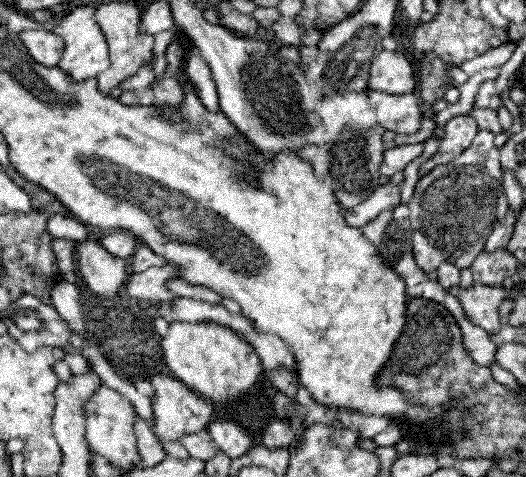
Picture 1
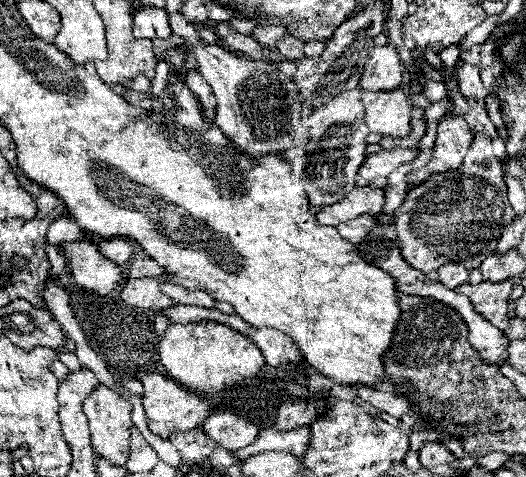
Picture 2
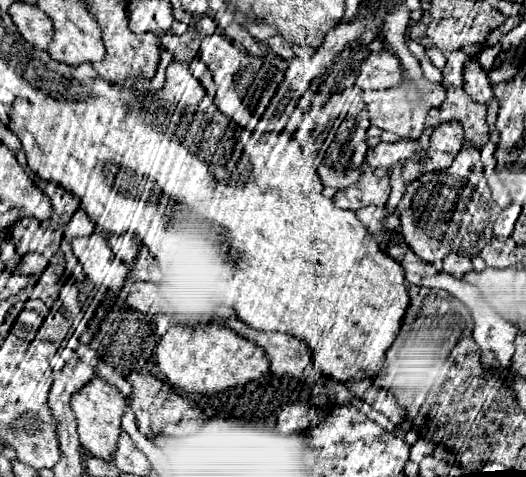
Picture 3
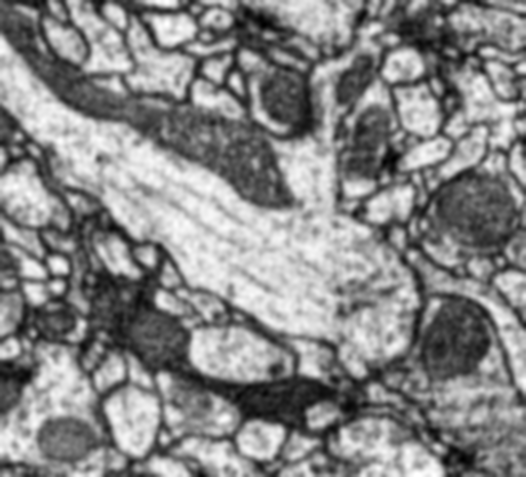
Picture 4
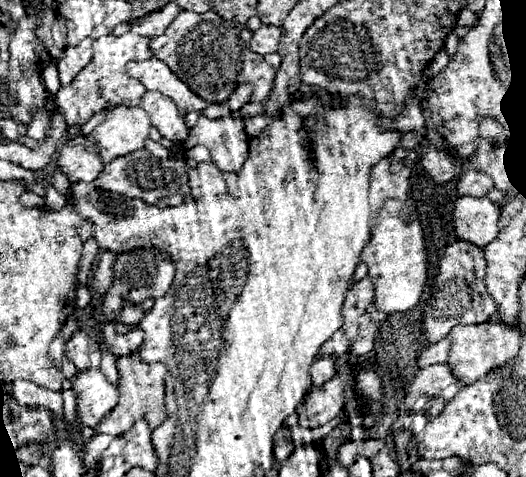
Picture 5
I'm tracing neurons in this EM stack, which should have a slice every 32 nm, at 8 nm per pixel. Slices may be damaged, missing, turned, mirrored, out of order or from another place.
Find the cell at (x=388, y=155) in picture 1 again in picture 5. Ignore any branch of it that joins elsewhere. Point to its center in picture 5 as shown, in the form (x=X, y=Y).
(x=165, y=114)

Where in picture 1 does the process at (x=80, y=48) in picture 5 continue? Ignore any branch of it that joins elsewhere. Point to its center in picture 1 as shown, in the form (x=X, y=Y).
(x=488, y=98)

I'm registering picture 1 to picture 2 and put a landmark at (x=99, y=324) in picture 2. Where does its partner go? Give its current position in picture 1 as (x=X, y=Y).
(x=103, y=321)

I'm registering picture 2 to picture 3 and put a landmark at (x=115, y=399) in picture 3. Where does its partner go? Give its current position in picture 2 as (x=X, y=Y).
(x=123, y=398)

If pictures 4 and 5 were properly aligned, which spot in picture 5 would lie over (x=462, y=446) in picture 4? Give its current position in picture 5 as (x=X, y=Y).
(x=443, y=20)

